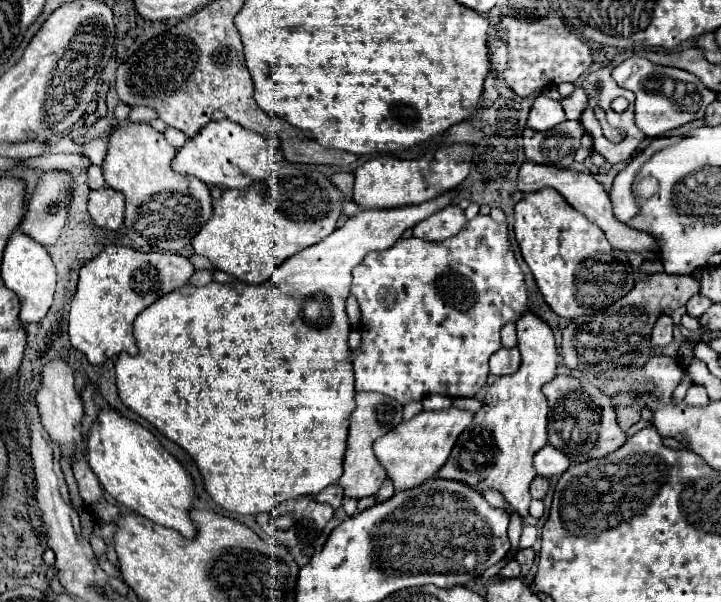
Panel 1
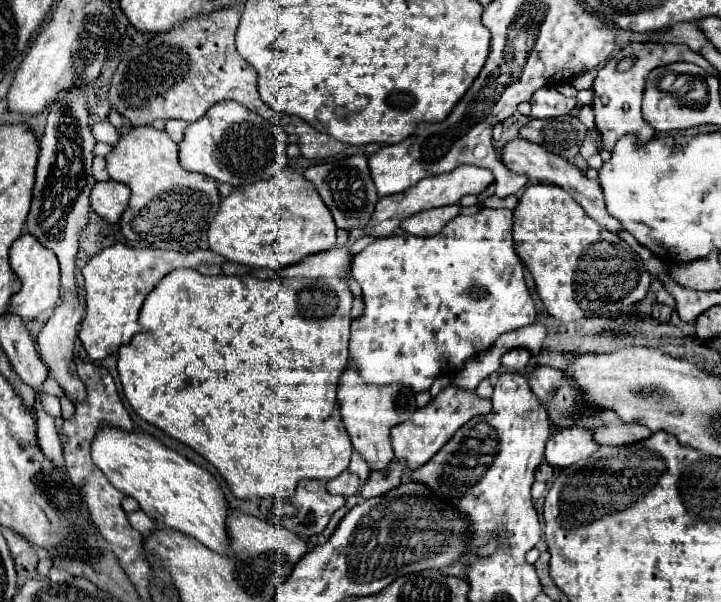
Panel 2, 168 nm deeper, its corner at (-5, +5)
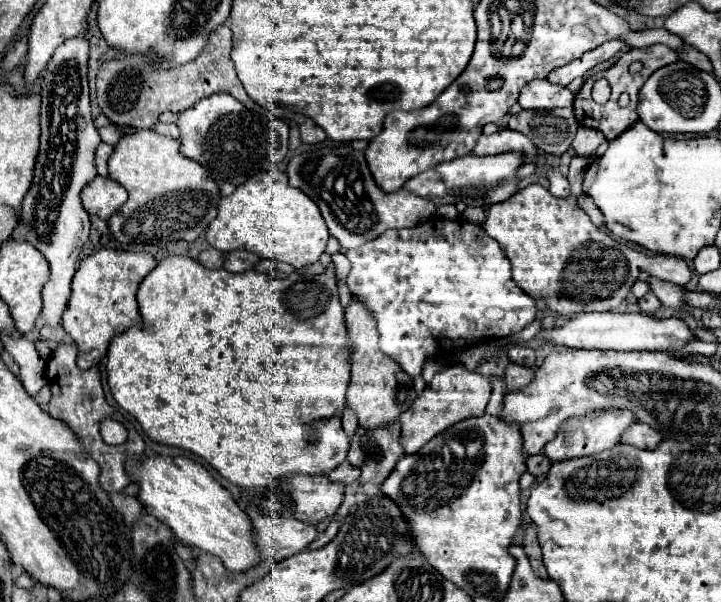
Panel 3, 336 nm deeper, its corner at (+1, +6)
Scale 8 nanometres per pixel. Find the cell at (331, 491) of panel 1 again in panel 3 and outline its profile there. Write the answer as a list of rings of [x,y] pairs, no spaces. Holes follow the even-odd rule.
[[[343,461],[337,469],[333,469],[329,473],[329,479],[333,483],[343,483],[343,485],[351,485],[353,481],[359,479],[359,469],[355,469],[349,461]]]

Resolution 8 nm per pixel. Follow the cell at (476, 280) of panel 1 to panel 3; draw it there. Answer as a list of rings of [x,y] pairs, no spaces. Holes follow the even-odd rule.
[[[435,217],[411,229],[391,229],[347,251],[347,259],[351,261],[351,273],[347,277],[349,291],[373,315],[379,329],[381,351],[409,377],[419,377],[425,361],[435,353],[463,351],[489,339],[503,339],[525,329],[537,313],[535,301],[515,285],[511,265],[499,243],[477,223]]]

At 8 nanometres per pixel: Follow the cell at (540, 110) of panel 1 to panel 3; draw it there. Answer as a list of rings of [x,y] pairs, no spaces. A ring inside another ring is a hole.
[[[547,79],[531,81],[521,95],[519,105],[523,109],[555,109],[555,107],[573,107],[573,93],[567,87],[549,83]]]

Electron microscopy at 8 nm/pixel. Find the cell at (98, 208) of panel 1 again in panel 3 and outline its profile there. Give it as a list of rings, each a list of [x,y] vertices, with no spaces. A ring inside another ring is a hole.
[[[99,175],[81,193],[81,203],[87,213],[97,215],[99,219],[109,219],[125,201],[127,189],[121,183]]]

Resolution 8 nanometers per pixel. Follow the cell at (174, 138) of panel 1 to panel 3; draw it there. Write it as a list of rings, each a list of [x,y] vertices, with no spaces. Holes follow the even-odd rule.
[[[157,123],[153,129],[155,129],[157,133],[161,133],[161,135],[179,139],[179,127],[177,127],[177,123]]]

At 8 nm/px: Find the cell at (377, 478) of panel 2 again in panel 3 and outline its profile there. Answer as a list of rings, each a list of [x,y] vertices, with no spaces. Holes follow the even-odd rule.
[[[399,423],[387,425],[387,429],[377,429],[375,433],[367,433],[367,429],[357,429],[351,439],[351,449],[347,461],[361,469],[359,483],[381,485],[397,461],[405,455],[403,447],[397,441]]]

